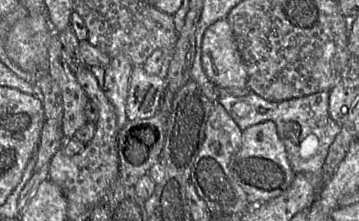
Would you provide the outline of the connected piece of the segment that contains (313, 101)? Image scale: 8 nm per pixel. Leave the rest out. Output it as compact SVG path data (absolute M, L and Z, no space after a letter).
M328 91L284 101L267 100L252 92L239 97L219 95L216 101L225 107L242 130L261 122L274 122L294 172L309 175L318 190L324 181L323 167L329 148L342 130L329 114Z

